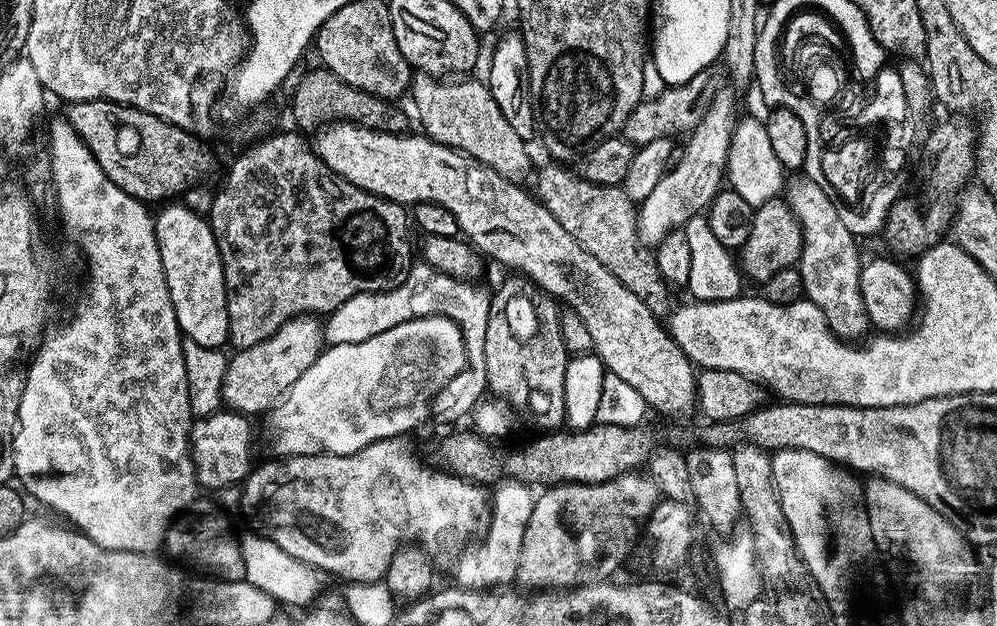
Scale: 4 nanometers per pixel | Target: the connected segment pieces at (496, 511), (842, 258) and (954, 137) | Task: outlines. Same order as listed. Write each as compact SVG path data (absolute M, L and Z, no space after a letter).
M517 480L505 482L508 483L501 483L496 488L499 489L495 498L493 495L490 514L492 522L486 536L479 545L476 542L470 543L457 563L455 572L457 571L456 582L459 587L472 591L491 591L498 587L509 587L519 577L521 550L530 518L533 517L536 496L529 485Z
M804 178L796 179L800 180L787 185L786 202L804 230L805 246L798 267L803 278L805 297L825 312L827 325L835 336L842 340L854 340L854 337L870 328L861 294L864 260L860 258L859 243L842 222L839 207L832 202L833 197L827 189Z
M950 118L945 124L936 128L936 133L928 140L924 152L936 165L932 168L932 181L928 188L932 193L928 196L928 209L923 212L916 200L901 198L887 213L883 221L882 237L897 252L897 257L913 256L919 258L936 244L945 239L946 233L951 229L954 219L954 198L969 185L972 172L976 167L976 143L978 128L971 124L968 118Z

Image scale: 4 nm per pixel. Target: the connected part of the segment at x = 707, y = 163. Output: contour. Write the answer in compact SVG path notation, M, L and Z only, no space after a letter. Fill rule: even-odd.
M730 84L720 91L704 120L691 133L686 152L682 160L680 156L677 161L678 166L676 164L648 199L641 203L638 210L639 232L645 247L658 247L668 234L683 229L694 217L705 213L723 189L736 125L737 94L737 89Z

